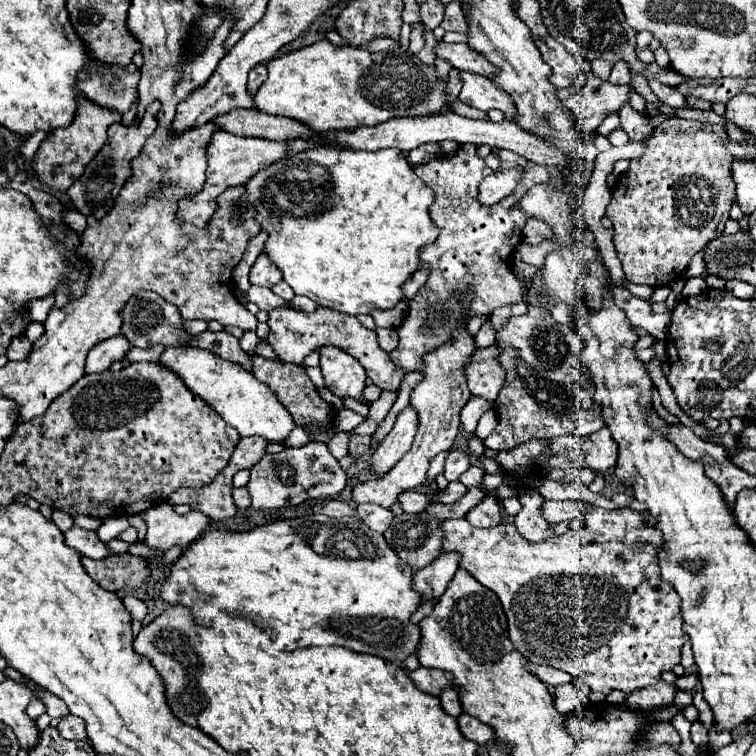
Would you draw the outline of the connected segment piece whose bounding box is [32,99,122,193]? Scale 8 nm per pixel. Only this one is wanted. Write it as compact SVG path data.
M78 99L78 111L76 111L76 117L74 117L72 125L66 127L66 129L56 129L48 139L42 141L40 149L36 151L36 155L32 159L34 173L38 175L38 179L46 187L62 191L62 193L68 191L70 185L80 179L86 165L94 159L94 155L106 143L108 127L112 123L120 123L120 121L122 121L122 115L118 115L110 109L102 109L100 105L94 105L86 99Z

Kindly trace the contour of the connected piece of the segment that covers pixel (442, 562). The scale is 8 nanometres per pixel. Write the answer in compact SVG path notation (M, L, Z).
M440 553L430 565L426 565L414 575L414 589L424 593L424 599L438 599L446 591L454 573L458 571L458 563L458 553Z

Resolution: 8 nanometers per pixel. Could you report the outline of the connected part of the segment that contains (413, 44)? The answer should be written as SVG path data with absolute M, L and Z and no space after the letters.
M414 25L412 27L412 35L410 35L410 51L418 53L424 45L424 39L422 39L422 27L420 25Z

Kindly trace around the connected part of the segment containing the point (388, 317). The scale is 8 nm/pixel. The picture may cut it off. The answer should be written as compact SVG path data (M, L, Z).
M400 301L394 309L372 311L372 317L374 317L374 321L376 321L378 327L394 327L394 329L398 329L400 323L406 317L406 311L408 311L408 303L406 301Z

